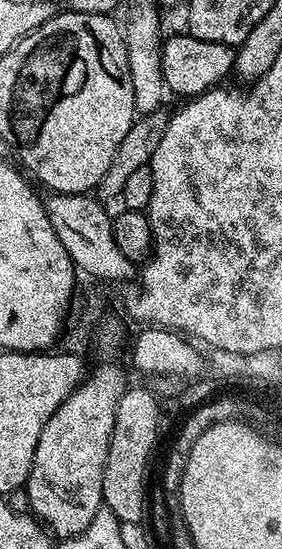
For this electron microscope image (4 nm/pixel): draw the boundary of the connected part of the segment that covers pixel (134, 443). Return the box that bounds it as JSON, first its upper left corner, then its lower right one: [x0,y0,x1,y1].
[102,386,160,524]

